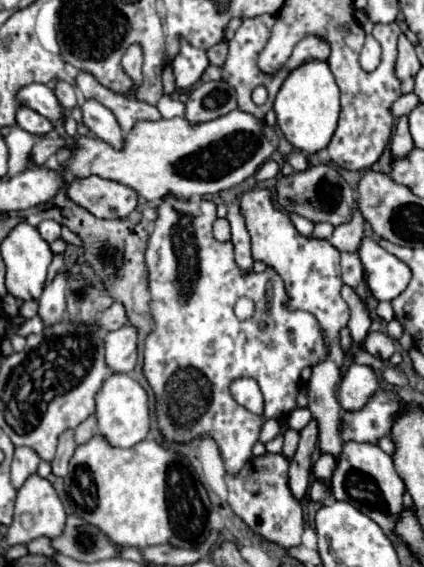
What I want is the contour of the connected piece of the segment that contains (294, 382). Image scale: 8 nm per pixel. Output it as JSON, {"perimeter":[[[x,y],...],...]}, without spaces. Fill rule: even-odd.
{"perimeter":[[[166,195],[162,199],[162,203],[156,207],[156,221],[154,221],[154,231],[148,239],[148,249],[146,249],[146,267],[148,267],[148,287],[150,287],[150,297],[152,297],[152,303],[150,303],[150,309],[152,309],[152,317],[154,317],[154,331],[146,337],[146,345],[144,345],[144,375],[150,383],[150,387],[154,389],[156,397],[158,397],[158,425],[160,425],[160,431],[164,433],[166,439],[170,441],[190,441],[194,437],[202,437],[202,435],[210,435],[216,439],[220,451],[222,451],[222,459],[224,459],[224,465],[226,465],[226,471],[228,473],[238,473],[240,467],[252,457],[252,445],[256,443],[258,439],[258,433],[260,433],[260,427],[266,419],[276,419],[276,421],[286,421],[286,417],[290,415],[290,411],[296,409],[296,395],[298,395],[298,385],[300,385],[300,371],[308,365],[314,365],[316,361],[322,361],[326,357],[326,349],[324,349],[324,339],[322,339],[322,331],[316,323],[316,319],[312,317],[312,313],[308,311],[288,311],[284,307],[286,303],[286,291],[284,291],[284,283],[280,281],[278,273],[274,269],[266,269],[264,273],[248,273],[248,275],[242,275],[240,269],[236,267],[234,263],[234,247],[230,241],[226,243],[218,243],[214,237],[212,237],[212,223],[216,221],[216,205],[212,201],[186,201],[186,199],[178,199],[178,197],[172,197],[172,195]],[[266,285],[272,285],[272,291],[274,291],[274,299],[272,299],[272,307],[270,311],[266,311]],[[238,297],[250,297],[256,305],[256,313],[252,319],[248,321],[238,321],[236,315],[234,315],[234,303]],[[260,323],[266,325],[266,329],[260,329]],[[240,377],[252,377],[258,381],[260,389],[262,389],[262,395],[264,395],[264,413],[262,415],[254,415],[250,413],[246,407],[238,405],[234,401],[234,397],[230,395],[230,383],[234,379],[240,379]]]}

